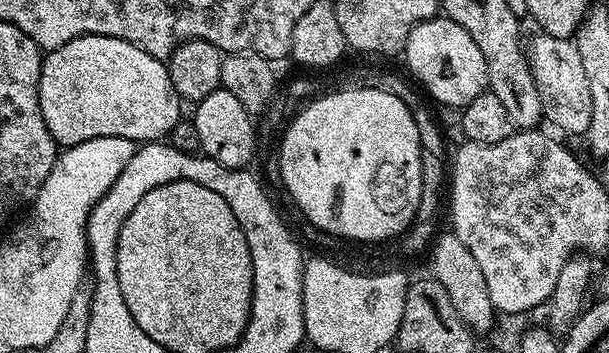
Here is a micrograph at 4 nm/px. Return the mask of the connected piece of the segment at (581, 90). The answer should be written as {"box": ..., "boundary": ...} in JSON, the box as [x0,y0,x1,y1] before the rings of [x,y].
{"box":[525,33,592,136],"boundary":[[[545,33],[529,36],[525,44],[526,60],[542,98],[544,115],[562,131],[570,135],[585,136],[592,125],[592,93],[584,61],[578,52],[577,42],[557,39]]]}

